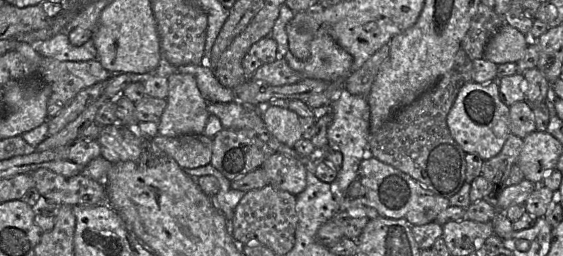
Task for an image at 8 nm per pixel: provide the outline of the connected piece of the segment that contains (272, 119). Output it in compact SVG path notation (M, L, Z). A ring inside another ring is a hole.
M265 105L262 107L262 118L268 131L287 146L293 147L303 139L300 117L289 108Z

